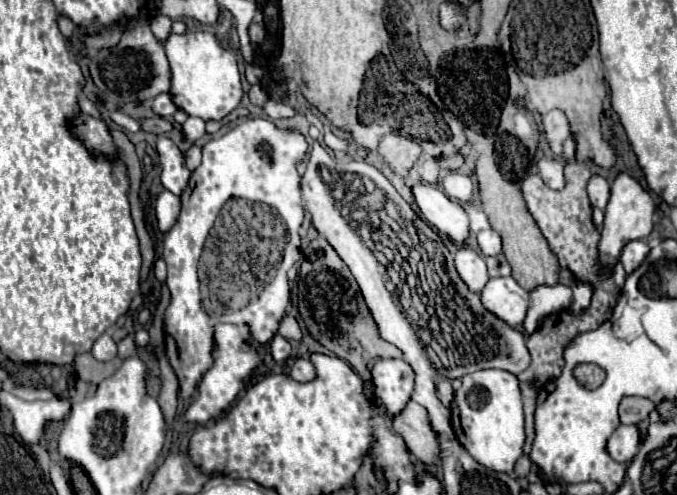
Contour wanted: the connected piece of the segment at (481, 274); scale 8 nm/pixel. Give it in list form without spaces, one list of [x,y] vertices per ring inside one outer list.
[[[459,248],[455,252],[455,268],[471,292],[481,292],[489,280],[485,258],[471,248]]]

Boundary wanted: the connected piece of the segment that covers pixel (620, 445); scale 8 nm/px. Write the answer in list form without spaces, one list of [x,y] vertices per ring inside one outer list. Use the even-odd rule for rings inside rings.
[[[617,426],[617,430],[611,434],[609,442],[607,442],[607,450],[609,456],[615,462],[631,462],[639,450],[639,430],[637,426]]]

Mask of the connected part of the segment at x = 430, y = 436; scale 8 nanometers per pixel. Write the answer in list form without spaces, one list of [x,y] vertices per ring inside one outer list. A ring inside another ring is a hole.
[[[411,400],[407,408],[393,420],[393,428],[405,438],[409,450],[423,464],[433,466],[439,462],[437,458],[437,454],[441,452],[439,438],[437,438],[437,432],[429,426],[427,410],[421,404]]]

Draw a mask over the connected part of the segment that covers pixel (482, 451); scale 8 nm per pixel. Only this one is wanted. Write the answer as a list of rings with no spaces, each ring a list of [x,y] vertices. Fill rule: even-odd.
[[[485,369],[465,374],[463,386],[455,392],[451,404],[451,426],[465,450],[481,462],[481,466],[513,476],[515,462],[523,456],[525,422],[523,402],[517,376],[505,370]]]

